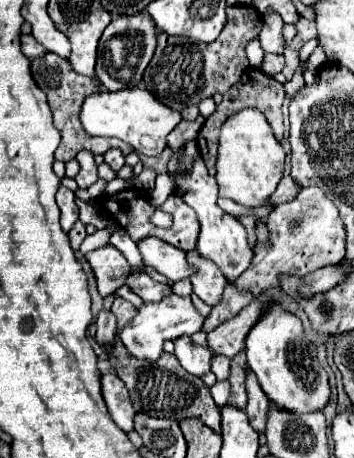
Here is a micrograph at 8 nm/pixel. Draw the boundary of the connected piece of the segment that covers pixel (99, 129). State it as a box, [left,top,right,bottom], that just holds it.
[80,87,182,155]

